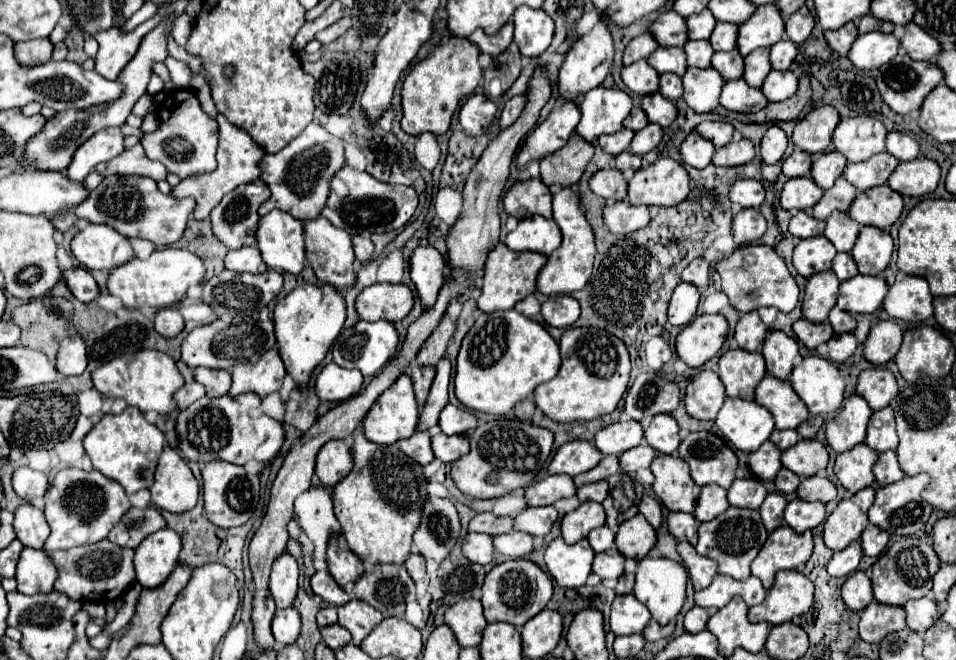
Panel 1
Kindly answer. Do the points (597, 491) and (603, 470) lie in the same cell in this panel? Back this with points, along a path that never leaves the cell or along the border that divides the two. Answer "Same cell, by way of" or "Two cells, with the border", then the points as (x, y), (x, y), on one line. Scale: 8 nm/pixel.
Two cells, with the border (577, 487), (592, 482), (601, 482), (602, 480), (607, 480)

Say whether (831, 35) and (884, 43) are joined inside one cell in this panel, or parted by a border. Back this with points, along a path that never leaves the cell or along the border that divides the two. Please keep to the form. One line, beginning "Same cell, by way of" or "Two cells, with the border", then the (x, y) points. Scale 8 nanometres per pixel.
Two cells, with the border (848, 57), (848, 52), (850, 51), (850, 48), (852, 48), (852, 44), (855, 44), (856, 38), (859, 35)

